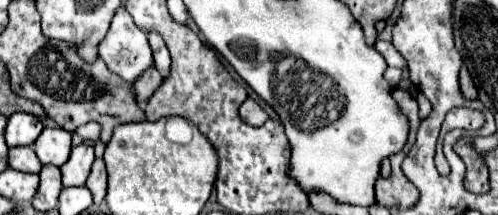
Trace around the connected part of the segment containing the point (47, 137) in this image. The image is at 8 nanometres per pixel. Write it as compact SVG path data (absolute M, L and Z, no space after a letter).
M45 127L37 141L33 143L33 149L43 165L51 163L61 167L71 153L71 133L67 133L65 129Z

